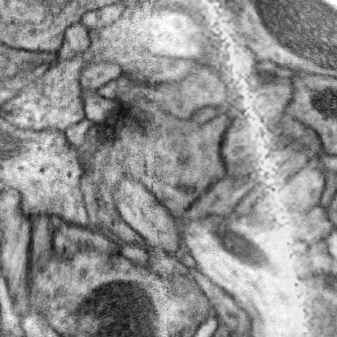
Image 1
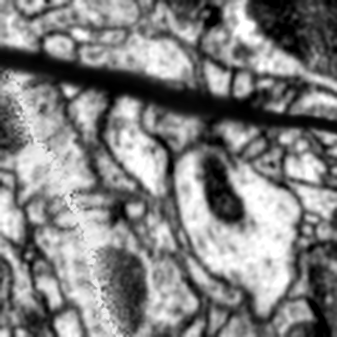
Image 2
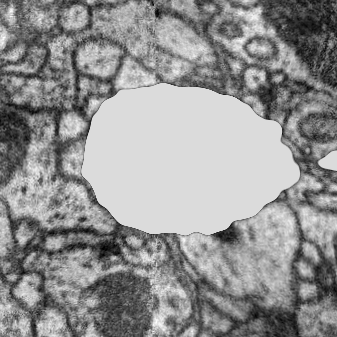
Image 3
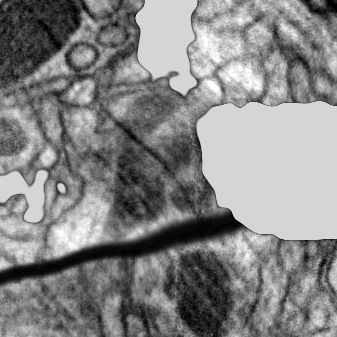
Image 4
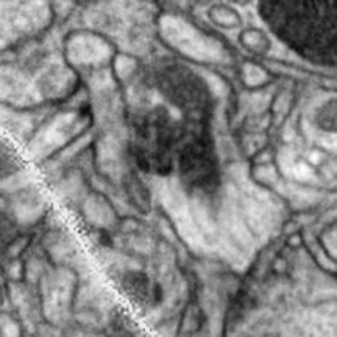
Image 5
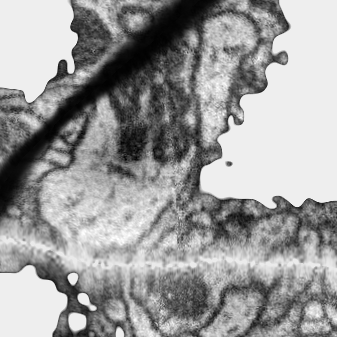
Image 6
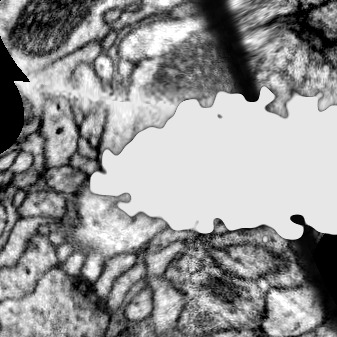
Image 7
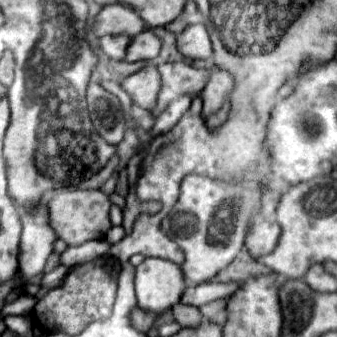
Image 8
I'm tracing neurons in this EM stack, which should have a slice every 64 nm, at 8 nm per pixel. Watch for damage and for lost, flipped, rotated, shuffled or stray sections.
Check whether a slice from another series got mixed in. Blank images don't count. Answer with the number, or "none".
8

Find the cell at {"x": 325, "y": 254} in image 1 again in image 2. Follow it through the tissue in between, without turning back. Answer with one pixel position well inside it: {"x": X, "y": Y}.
{"x": 325, "y": 231}

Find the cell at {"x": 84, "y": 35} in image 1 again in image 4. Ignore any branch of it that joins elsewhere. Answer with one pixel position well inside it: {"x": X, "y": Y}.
{"x": 260, "y": 34}

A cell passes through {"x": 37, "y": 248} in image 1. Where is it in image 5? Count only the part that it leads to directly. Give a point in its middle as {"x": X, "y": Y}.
{"x": 26, "y": 210}

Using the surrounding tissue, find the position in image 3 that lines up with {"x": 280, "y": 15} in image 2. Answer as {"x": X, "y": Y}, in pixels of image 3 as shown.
{"x": 294, "y": 17}

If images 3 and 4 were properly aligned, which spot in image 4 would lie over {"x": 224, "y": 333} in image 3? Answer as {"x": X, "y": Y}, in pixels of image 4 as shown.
{"x": 99, "y": 316}

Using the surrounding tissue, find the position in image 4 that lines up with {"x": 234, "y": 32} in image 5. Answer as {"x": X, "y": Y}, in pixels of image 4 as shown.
{"x": 102, "y": 49}

